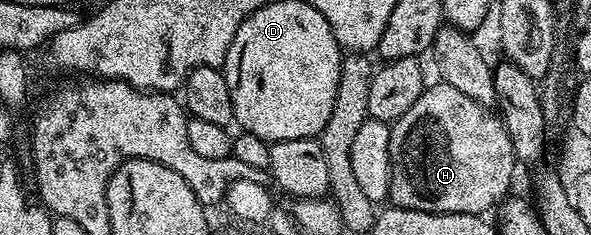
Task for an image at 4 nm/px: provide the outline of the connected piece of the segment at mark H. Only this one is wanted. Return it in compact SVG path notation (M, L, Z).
M443 81L429 86L402 113L402 117L391 124L390 133L390 189L388 199L391 206L402 209L418 209L426 213L466 213L484 215L502 203L512 187L518 160L512 148L512 139L504 128L503 118L492 116L489 108L478 101L458 93L454 85Z

